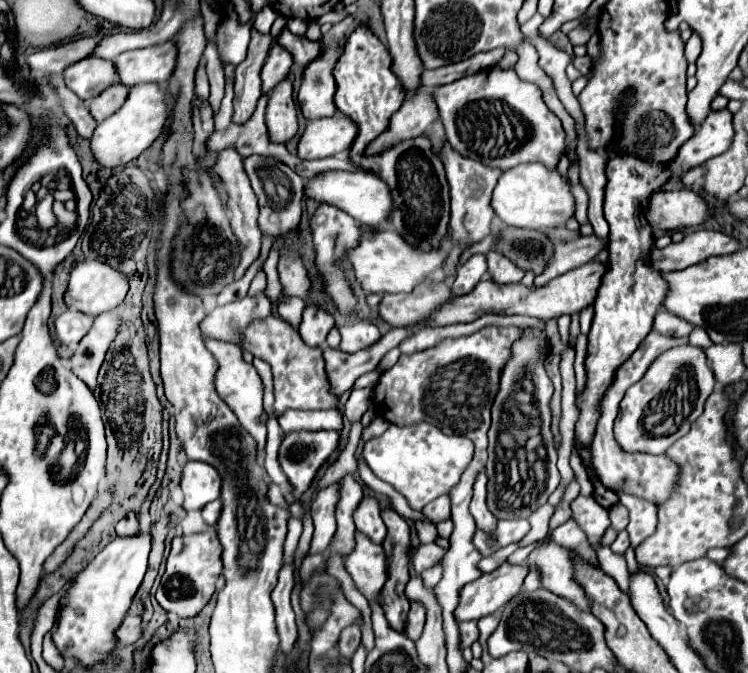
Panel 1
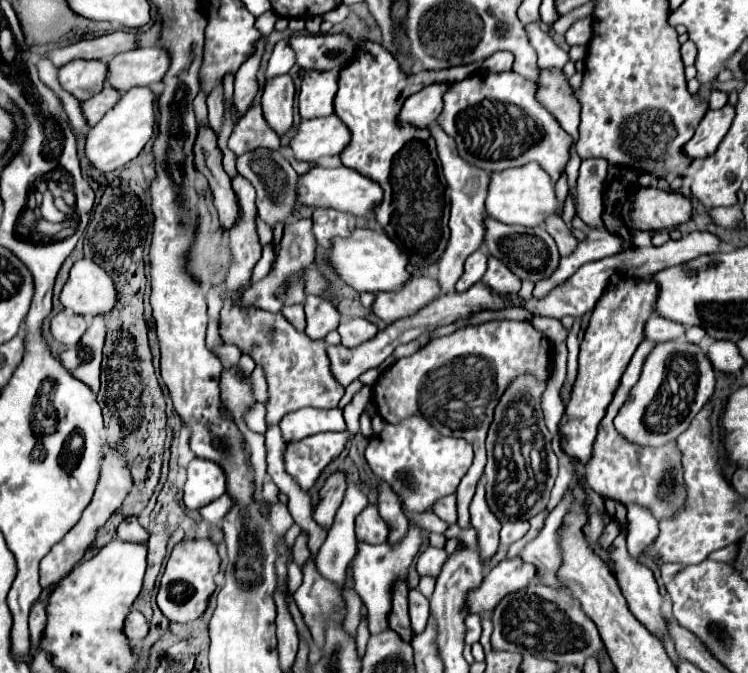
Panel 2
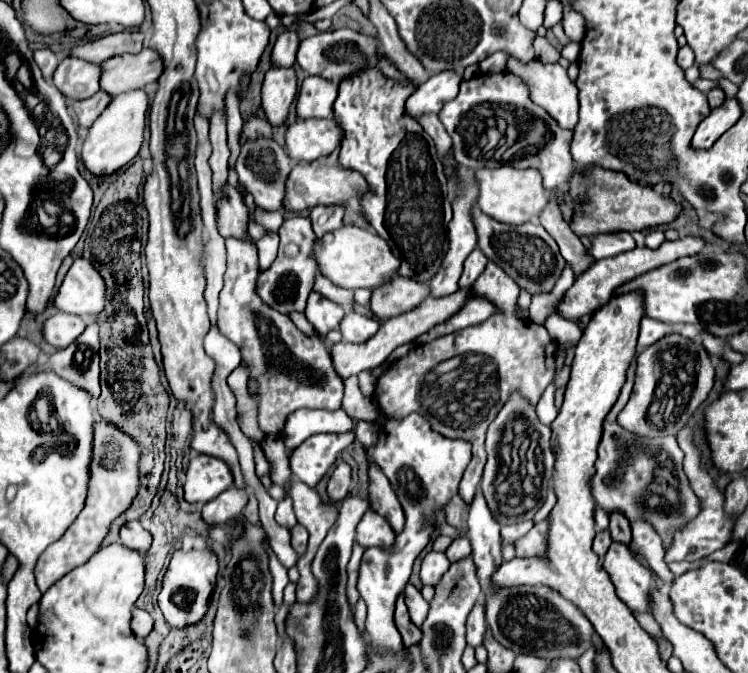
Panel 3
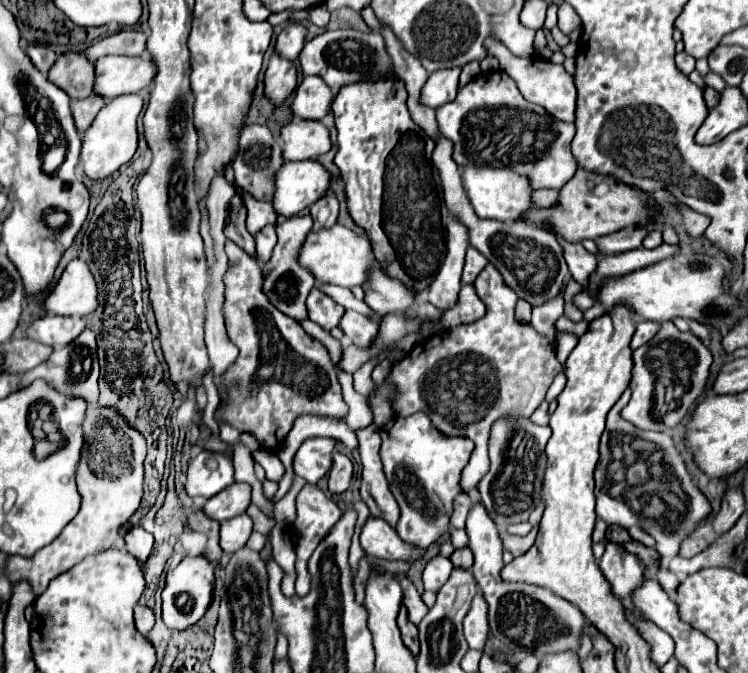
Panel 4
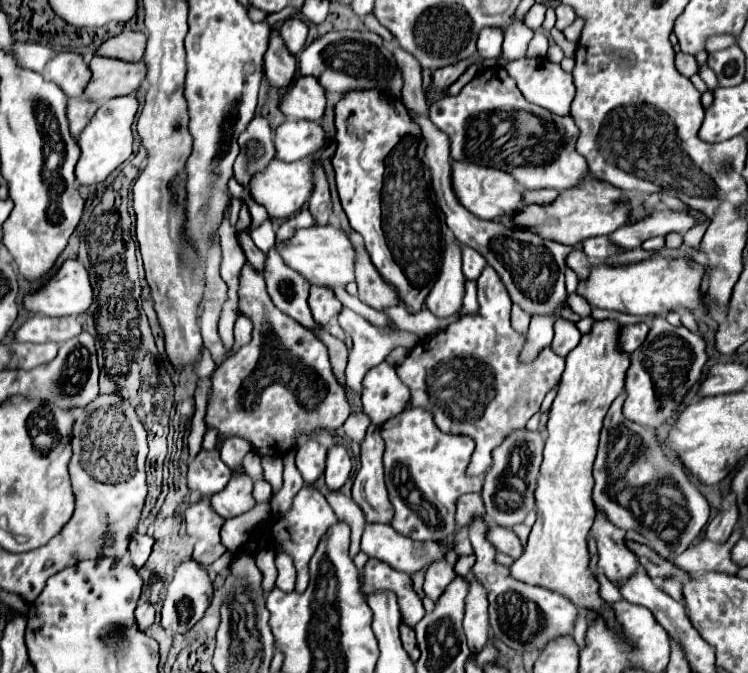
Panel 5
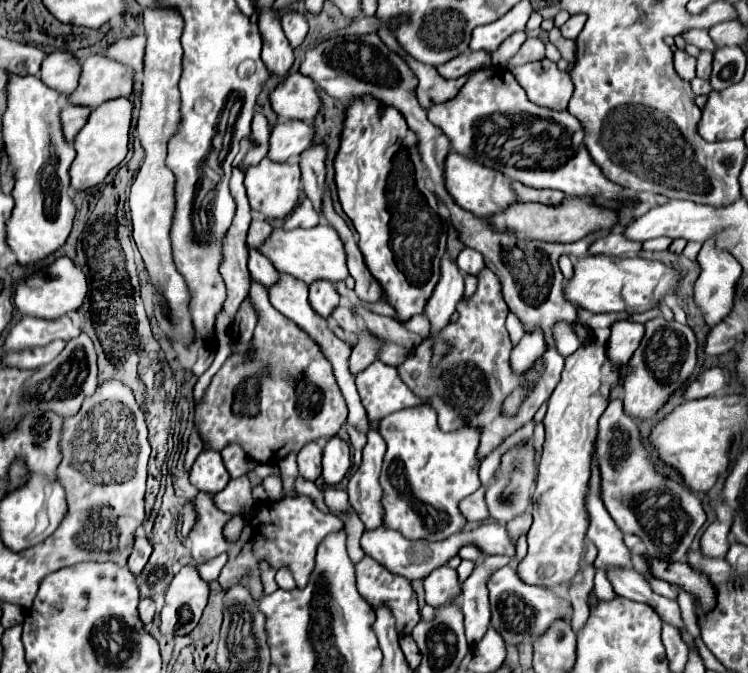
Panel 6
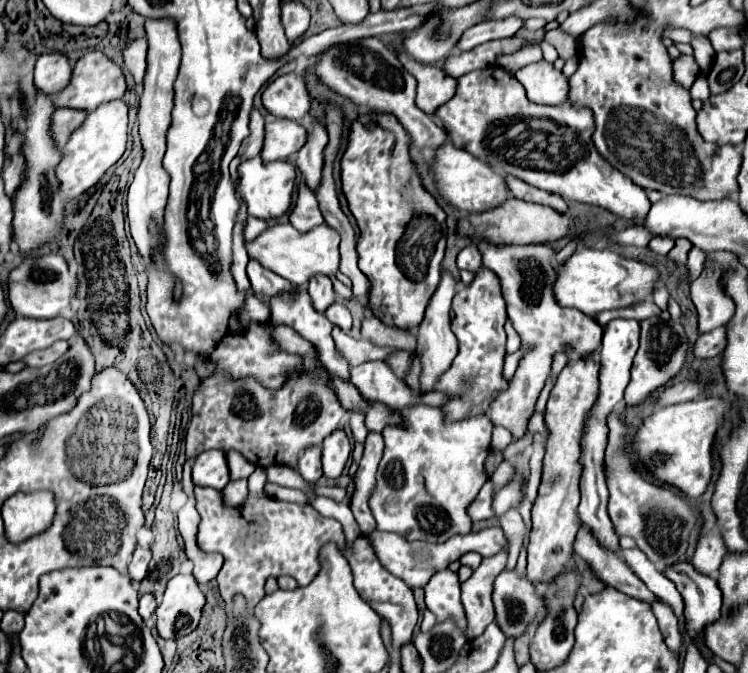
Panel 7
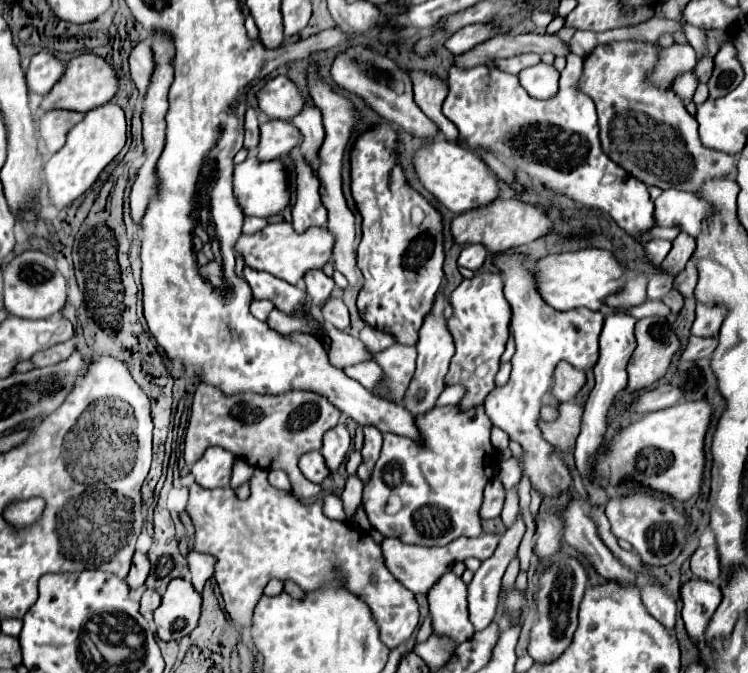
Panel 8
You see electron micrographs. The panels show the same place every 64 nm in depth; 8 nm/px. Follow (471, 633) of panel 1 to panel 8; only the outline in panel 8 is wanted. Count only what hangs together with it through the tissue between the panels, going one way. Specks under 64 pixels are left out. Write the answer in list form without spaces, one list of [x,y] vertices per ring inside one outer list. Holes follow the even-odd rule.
[[[518,512],[516,522],[510,526],[510,530],[506,530],[506,534],[502,534],[502,538],[500,538],[500,542],[498,542],[498,546],[496,546],[496,552],[494,552],[488,560],[482,562],[482,566],[480,566],[478,572],[474,574],[474,580],[472,580],[470,586],[468,586],[470,622],[474,624],[476,632],[480,632],[482,628],[486,628],[486,626],[492,622],[494,614],[496,614],[496,604],[498,604],[498,594],[500,594],[500,580],[502,580],[502,576],[504,576],[510,560],[516,556],[524,532],[526,532],[526,522],[524,522],[522,512]]]

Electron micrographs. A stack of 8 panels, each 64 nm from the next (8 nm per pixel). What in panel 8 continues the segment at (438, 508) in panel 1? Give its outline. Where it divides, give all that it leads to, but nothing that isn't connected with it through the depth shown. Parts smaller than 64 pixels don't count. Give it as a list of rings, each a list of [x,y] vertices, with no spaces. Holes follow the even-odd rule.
[[[498,478],[490,480],[486,490],[484,490],[484,504],[480,508],[480,516],[482,518],[496,518],[502,512],[504,506],[504,486]]]

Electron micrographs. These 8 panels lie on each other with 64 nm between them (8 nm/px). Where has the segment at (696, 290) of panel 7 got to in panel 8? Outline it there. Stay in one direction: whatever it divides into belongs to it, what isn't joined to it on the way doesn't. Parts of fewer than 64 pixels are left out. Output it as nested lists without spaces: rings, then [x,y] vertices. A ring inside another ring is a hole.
[[[704,304],[696,306],[696,320],[690,328],[692,336],[700,336],[700,338],[712,338],[718,336],[720,324],[724,318],[724,308],[716,306],[716,308],[708,308]]]

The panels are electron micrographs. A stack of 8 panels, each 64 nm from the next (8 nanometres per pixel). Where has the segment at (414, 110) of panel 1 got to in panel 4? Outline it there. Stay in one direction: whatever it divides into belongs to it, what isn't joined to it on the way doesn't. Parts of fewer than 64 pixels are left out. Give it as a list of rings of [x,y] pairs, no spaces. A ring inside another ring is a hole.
[[[460,68],[432,72],[422,88],[422,104],[438,108],[440,104],[452,102],[452,98],[458,93],[459,76]]]

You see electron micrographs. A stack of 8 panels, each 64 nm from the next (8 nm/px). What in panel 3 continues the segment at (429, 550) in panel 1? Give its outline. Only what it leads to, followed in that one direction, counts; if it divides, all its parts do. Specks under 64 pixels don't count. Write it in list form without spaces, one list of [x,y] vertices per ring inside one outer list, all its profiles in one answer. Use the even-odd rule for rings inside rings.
[[[432,550],[432,552],[422,560],[422,570],[420,570],[422,584],[426,584],[426,586],[436,586],[436,584],[440,582],[440,578],[446,574],[448,568],[450,568],[450,560],[446,558],[446,554]]]

